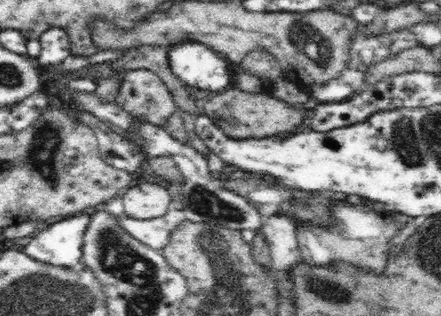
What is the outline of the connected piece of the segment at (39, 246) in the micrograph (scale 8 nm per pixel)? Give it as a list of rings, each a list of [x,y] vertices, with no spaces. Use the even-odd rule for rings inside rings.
[[[80,215],[59,220],[37,236],[26,239],[24,254],[34,260],[59,266],[60,268],[73,268],[81,266],[82,243],[90,216]]]

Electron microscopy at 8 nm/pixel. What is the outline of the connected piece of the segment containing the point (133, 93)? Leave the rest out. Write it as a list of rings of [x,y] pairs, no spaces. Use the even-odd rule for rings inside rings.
[[[138,69],[127,71],[120,78],[119,94],[115,98],[118,106],[121,106],[129,115],[140,116],[150,124],[159,127],[168,124],[168,118],[178,110],[178,106],[174,102],[172,91],[156,74],[146,69]]]

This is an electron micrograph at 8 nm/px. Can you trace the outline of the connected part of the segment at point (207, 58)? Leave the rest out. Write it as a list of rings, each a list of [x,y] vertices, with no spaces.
[[[182,40],[168,47],[172,72],[185,84],[222,93],[230,84],[229,60],[201,42]]]

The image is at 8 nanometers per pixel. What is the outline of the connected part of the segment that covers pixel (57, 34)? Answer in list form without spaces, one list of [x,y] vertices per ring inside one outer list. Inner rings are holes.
[[[49,28],[39,36],[41,50],[35,63],[42,66],[58,65],[70,54],[71,42],[68,33],[63,28]]]

